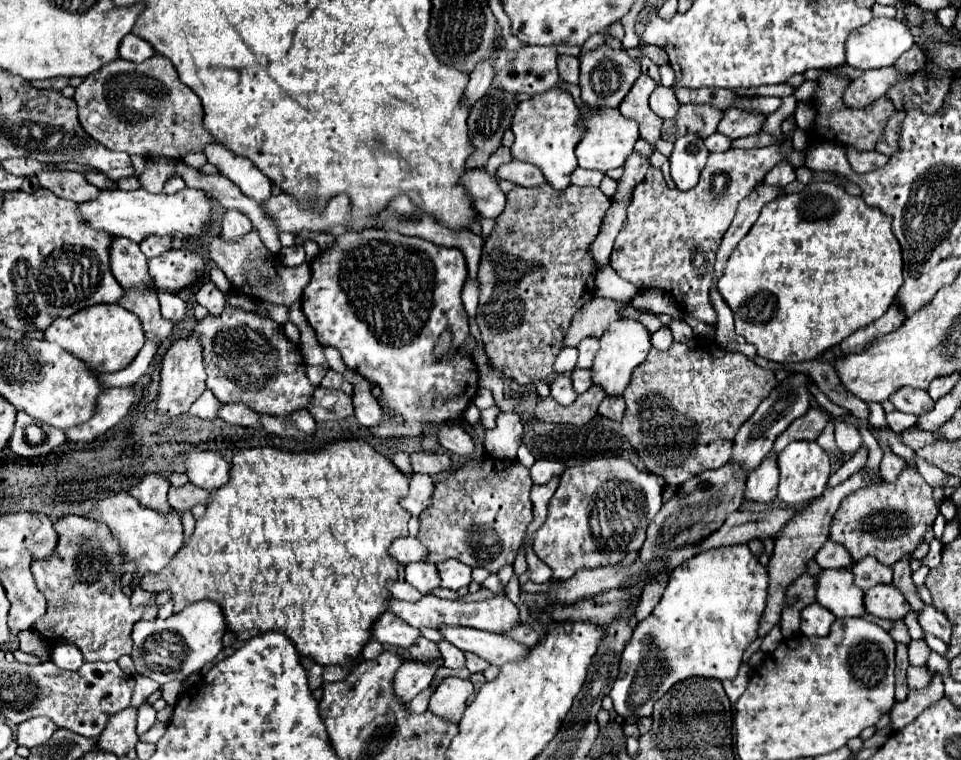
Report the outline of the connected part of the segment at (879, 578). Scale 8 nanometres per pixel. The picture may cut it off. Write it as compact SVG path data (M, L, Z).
M864 557L862 561L854 563L854 585L862 591L868 591L874 585L880 583L892 583L892 569L882 565L876 557Z

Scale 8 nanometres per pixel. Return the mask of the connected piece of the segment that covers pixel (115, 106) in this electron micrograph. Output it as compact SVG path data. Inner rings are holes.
M154 55L144 63L118 59L104 65L100 73L82 81L74 101L84 131L110 151L180 161L188 153L202 153L206 145L216 141L202 125L200 97L178 79L172 61L162 55Z

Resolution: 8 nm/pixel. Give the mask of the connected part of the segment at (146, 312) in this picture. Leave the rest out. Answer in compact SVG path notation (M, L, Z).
M128 289L124 293L120 305L124 309L132 311L134 315L138 315L148 339L152 339L156 343L162 343L166 339L166 335L170 331L170 323L166 325L166 321L160 317L160 303L158 303L156 291L146 289L146 293L138 293L134 289Z

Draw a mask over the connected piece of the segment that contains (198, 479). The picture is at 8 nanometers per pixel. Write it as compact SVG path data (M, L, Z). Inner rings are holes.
M190 449L188 453L182 455L182 461L186 465L188 479L200 489L214 491L224 487L230 479L228 475L230 465L218 453Z

